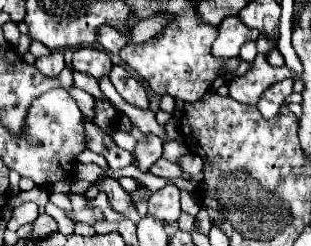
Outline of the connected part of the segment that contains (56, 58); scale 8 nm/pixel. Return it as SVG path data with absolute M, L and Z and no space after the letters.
M53 51L49 57L39 57L35 61L35 67L43 73L43 75L59 75L61 69L65 67L65 61L63 61L63 53L61 51Z

